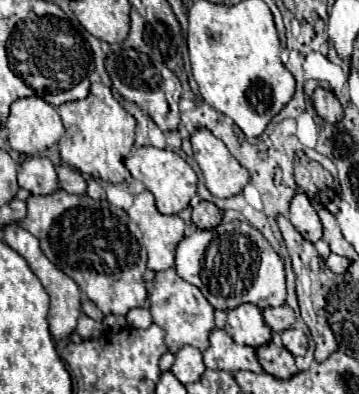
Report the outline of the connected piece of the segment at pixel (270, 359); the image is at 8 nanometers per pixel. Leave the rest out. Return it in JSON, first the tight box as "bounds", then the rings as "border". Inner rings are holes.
{"bounds":[256,342,298,378],"border":[[[274,342],[258,346],[256,356],[258,356],[258,362],[260,362],[262,370],[270,376],[290,378],[298,372],[298,368],[294,364],[294,356],[284,346],[276,346]]]}

